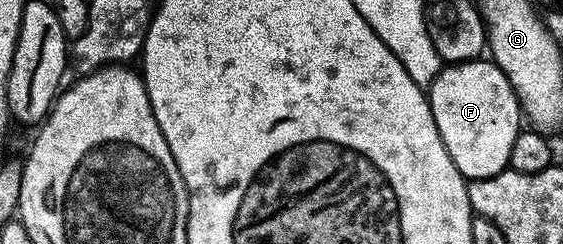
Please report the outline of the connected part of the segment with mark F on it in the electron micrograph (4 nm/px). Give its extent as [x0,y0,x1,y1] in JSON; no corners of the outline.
[429,59,521,177]

